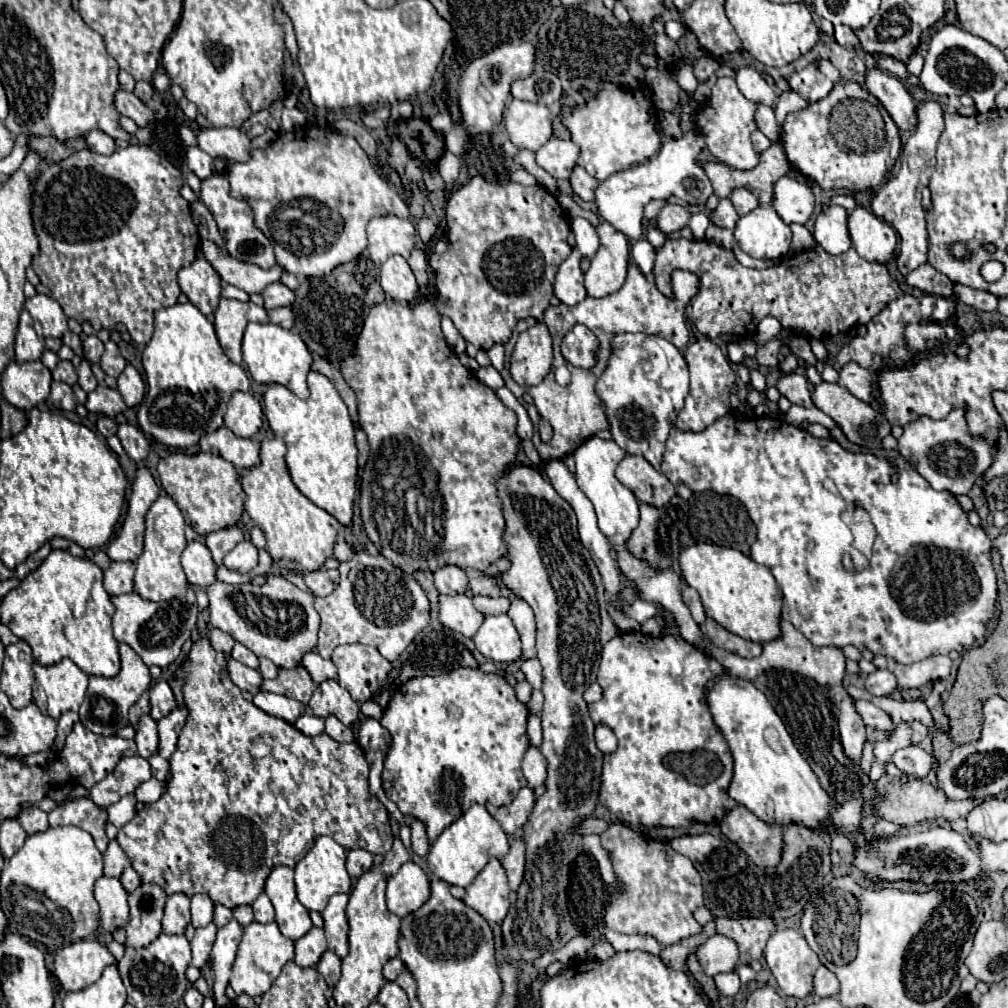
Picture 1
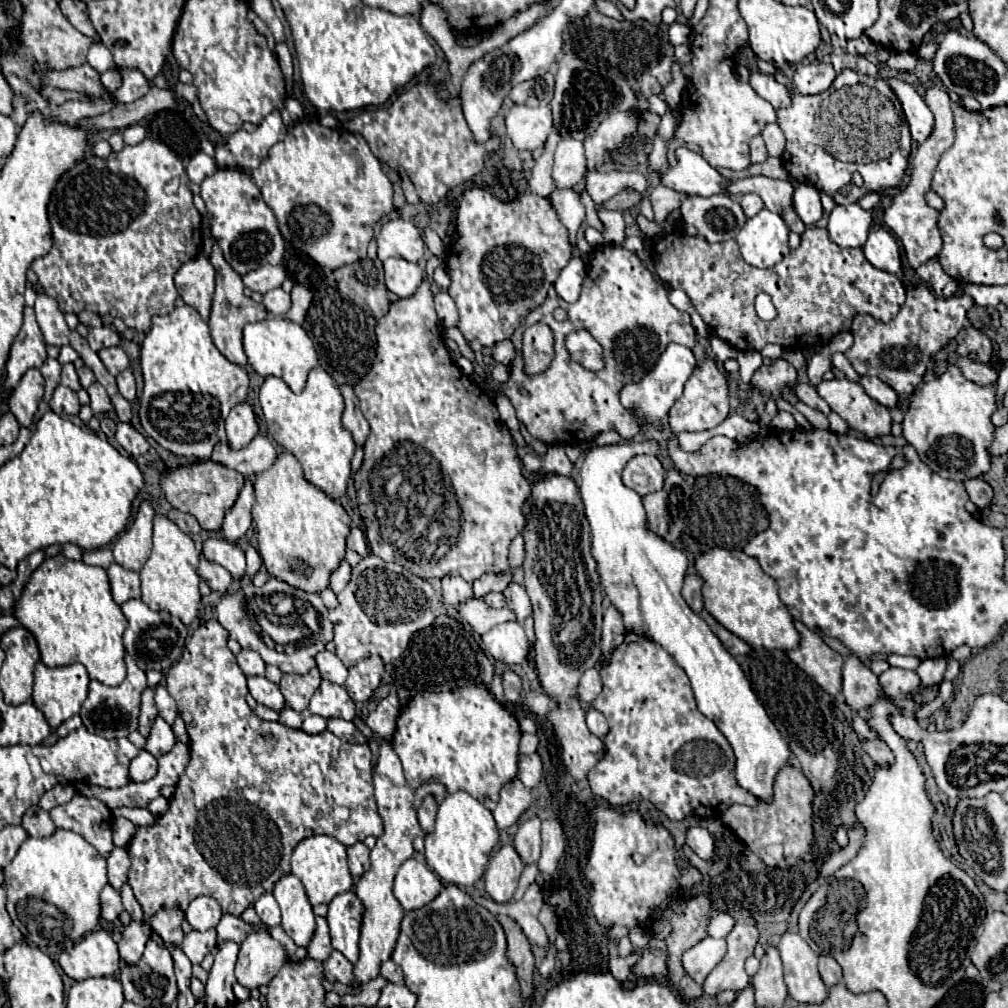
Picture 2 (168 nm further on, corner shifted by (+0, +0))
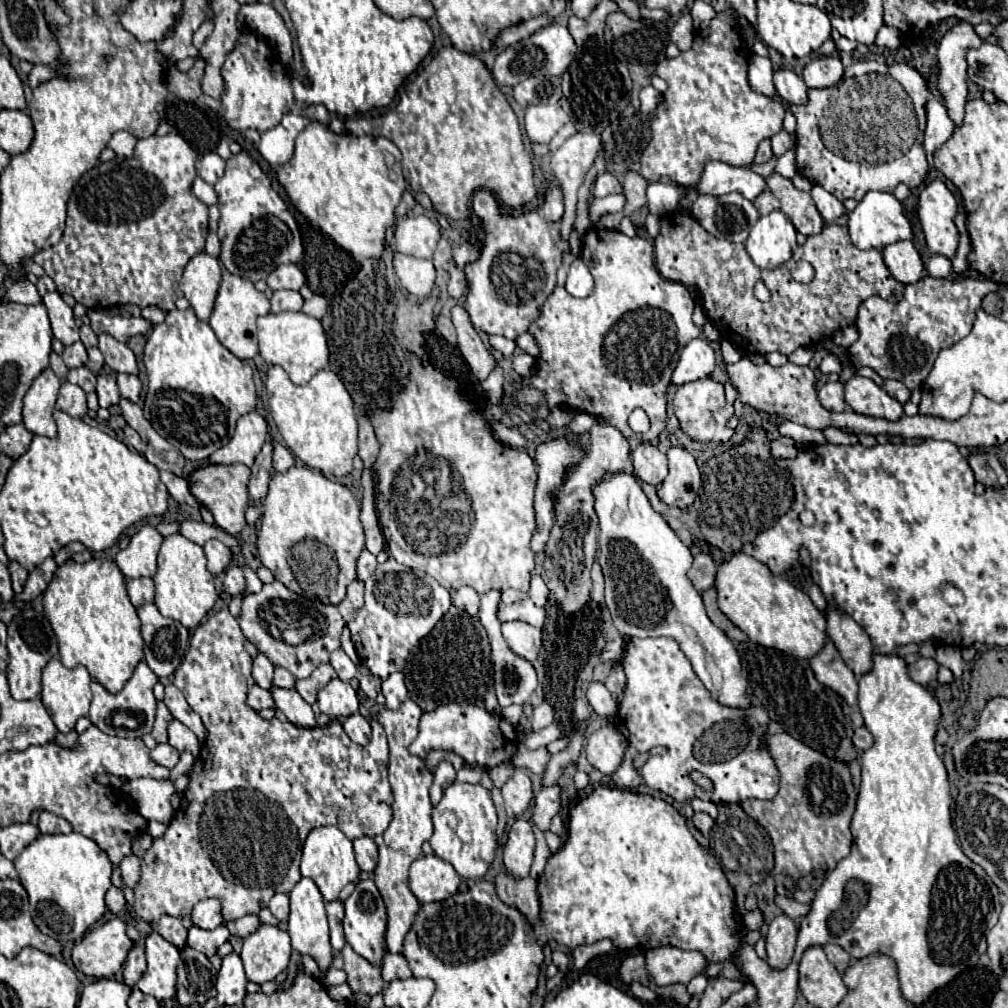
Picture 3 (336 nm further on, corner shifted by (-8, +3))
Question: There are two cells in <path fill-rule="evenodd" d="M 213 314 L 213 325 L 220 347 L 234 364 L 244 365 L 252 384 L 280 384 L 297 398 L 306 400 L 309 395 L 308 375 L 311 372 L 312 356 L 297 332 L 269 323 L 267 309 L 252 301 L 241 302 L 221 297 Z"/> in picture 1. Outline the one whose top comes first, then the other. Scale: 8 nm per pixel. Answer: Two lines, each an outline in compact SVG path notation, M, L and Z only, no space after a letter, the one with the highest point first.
M221 297L218 308L213 313L215 320L213 322L216 336L220 347L224 350L224 354L234 362L234 364L243 365L242 355L242 340L244 331L248 327L249 323L267 324L269 323L269 316L267 316L267 309L263 308L263 305L257 306L252 301L241 302L238 300L227 300L227 298Z
M249 323L243 334L241 349L243 365L252 384L280 384L286 386L297 398L306 400L309 395L308 375L311 372L312 356L297 332L272 323Z

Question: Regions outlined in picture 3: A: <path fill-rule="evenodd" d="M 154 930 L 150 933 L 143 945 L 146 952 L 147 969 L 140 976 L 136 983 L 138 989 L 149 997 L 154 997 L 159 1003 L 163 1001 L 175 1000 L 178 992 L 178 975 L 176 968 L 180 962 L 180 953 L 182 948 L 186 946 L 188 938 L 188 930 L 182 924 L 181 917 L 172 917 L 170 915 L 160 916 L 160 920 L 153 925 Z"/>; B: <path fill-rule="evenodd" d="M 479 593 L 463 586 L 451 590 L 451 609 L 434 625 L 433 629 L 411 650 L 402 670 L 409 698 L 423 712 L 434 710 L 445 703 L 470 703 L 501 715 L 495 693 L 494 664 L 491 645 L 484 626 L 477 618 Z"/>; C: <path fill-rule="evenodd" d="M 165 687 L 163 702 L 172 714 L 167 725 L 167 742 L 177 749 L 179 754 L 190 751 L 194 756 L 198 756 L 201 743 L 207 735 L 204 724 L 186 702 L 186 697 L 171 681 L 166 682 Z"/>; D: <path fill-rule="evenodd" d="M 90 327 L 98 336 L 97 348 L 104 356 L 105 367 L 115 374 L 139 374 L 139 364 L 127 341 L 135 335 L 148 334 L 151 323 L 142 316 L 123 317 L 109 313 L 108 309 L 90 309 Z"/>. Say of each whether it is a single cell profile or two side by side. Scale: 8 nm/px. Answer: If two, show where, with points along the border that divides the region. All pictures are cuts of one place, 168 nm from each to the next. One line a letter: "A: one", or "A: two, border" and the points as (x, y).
A: two, border (154, 928), (166, 939), (179, 950)
B: two, border (453, 606), (465, 611), (476, 616)
C: two, border (172, 718), (182, 722), (200, 743)
D: two, border (98, 336), (105, 332), (116, 340), (126, 343)

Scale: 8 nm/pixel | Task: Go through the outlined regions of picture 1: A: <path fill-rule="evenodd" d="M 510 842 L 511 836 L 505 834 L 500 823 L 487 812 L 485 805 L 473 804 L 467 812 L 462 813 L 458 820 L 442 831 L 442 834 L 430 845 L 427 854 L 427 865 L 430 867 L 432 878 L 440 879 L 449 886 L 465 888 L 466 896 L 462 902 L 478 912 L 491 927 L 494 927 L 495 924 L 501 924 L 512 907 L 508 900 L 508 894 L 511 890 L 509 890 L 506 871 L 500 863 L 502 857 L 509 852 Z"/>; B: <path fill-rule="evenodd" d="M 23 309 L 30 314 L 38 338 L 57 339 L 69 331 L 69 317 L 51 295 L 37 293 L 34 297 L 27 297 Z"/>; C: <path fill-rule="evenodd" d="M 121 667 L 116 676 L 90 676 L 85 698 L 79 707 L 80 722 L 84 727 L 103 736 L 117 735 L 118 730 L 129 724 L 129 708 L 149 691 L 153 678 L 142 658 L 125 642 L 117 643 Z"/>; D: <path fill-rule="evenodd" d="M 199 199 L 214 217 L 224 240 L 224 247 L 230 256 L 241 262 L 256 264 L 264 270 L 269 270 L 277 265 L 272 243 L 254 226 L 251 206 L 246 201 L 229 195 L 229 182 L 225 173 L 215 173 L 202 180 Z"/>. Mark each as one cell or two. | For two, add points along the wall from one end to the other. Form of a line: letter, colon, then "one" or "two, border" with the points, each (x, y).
A: two, border (499, 860), (493, 857), (466, 888)
B: one
C: one
D: one

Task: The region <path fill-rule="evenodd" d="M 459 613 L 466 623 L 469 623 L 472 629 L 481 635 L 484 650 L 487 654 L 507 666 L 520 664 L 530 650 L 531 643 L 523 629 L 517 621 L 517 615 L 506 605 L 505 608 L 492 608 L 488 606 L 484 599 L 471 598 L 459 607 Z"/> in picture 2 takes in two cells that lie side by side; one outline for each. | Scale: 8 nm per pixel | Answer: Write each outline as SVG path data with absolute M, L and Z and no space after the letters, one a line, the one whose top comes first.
M471 598L459 607L459 613L466 623L480 635L489 632L493 626L506 621L517 621L517 615L506 605L505 608L492 608L484 599Z
M506 621L493 626L481 637L487 654L510 667L525 660L531 648L523 625L518 621Z

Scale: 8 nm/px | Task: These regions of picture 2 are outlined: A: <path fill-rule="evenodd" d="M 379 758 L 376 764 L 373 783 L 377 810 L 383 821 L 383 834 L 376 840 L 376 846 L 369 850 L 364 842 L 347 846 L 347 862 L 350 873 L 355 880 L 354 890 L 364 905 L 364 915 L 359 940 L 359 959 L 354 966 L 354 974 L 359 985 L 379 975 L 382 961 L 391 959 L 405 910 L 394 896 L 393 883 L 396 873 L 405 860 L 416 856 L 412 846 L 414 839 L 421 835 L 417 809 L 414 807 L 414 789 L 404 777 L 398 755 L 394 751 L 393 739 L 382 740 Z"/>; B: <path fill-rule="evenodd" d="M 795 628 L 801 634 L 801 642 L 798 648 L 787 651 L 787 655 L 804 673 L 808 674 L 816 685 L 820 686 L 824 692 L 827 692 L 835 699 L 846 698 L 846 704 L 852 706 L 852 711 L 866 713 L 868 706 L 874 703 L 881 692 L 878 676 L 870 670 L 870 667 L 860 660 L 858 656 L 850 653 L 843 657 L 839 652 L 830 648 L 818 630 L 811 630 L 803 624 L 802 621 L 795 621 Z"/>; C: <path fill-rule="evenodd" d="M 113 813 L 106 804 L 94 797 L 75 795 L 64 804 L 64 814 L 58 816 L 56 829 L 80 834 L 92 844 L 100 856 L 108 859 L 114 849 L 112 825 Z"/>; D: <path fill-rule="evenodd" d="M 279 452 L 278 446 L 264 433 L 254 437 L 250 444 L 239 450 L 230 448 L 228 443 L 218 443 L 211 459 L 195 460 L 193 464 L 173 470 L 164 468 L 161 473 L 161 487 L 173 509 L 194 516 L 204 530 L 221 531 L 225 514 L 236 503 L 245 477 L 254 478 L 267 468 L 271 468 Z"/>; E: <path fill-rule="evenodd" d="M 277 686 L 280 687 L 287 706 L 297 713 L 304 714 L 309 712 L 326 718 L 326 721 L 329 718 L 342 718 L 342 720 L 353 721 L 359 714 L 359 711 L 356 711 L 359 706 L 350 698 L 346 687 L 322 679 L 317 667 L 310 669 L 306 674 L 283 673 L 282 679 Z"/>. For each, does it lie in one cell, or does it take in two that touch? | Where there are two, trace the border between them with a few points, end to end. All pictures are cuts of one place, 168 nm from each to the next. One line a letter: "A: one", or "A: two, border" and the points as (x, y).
A: two, border (370, 850), (369, 867), (356, 882)
B: two, border (843, 657), (841, 663), (841, 695)
C: one
D: two, border (210, 459), (236, 469), (244, 477)
E: two, border (323, 679), (310, 697), (307, 711)

